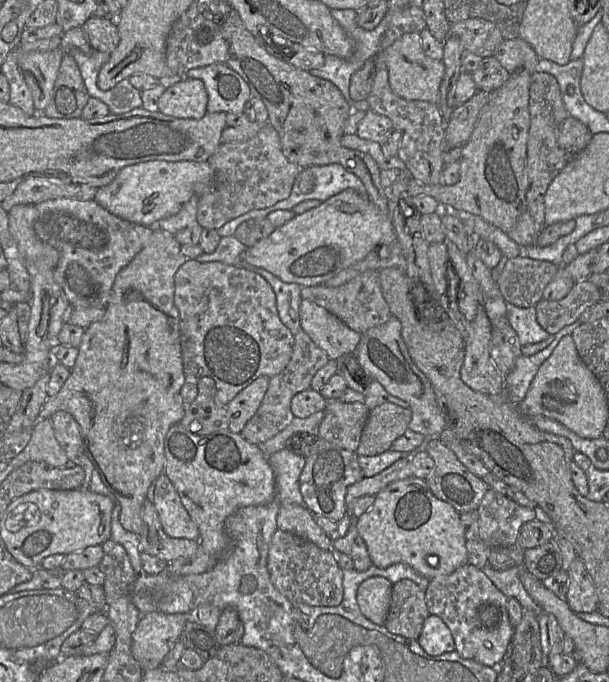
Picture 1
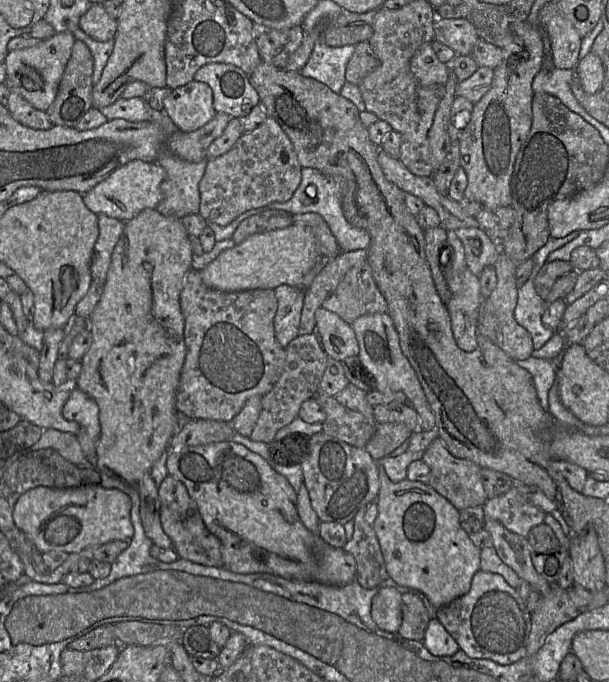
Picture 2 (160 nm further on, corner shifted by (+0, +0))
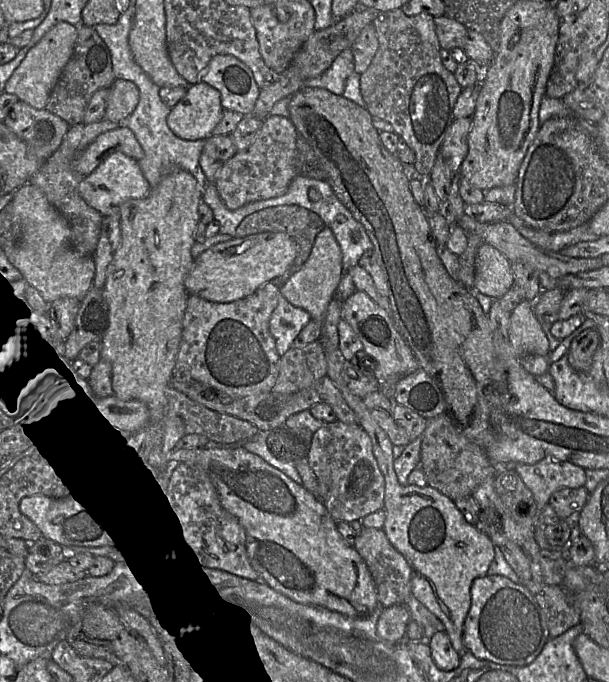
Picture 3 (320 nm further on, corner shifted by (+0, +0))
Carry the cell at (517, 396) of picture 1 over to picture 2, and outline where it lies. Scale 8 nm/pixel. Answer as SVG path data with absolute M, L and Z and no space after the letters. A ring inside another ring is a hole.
M563 352L555 359L531 356L526 360L517 361L520 367L531 374L539 404L545 411L549 408L549 391L555 381L557 383L557 370L562 363L562 354Z

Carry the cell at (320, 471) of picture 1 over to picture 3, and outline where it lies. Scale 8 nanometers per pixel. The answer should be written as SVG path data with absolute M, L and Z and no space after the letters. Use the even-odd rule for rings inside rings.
M324 423L312 434L306 460L318 481L318 498L335 521L350 523L384 509L384 476L373 454L370 437L358 423Z

